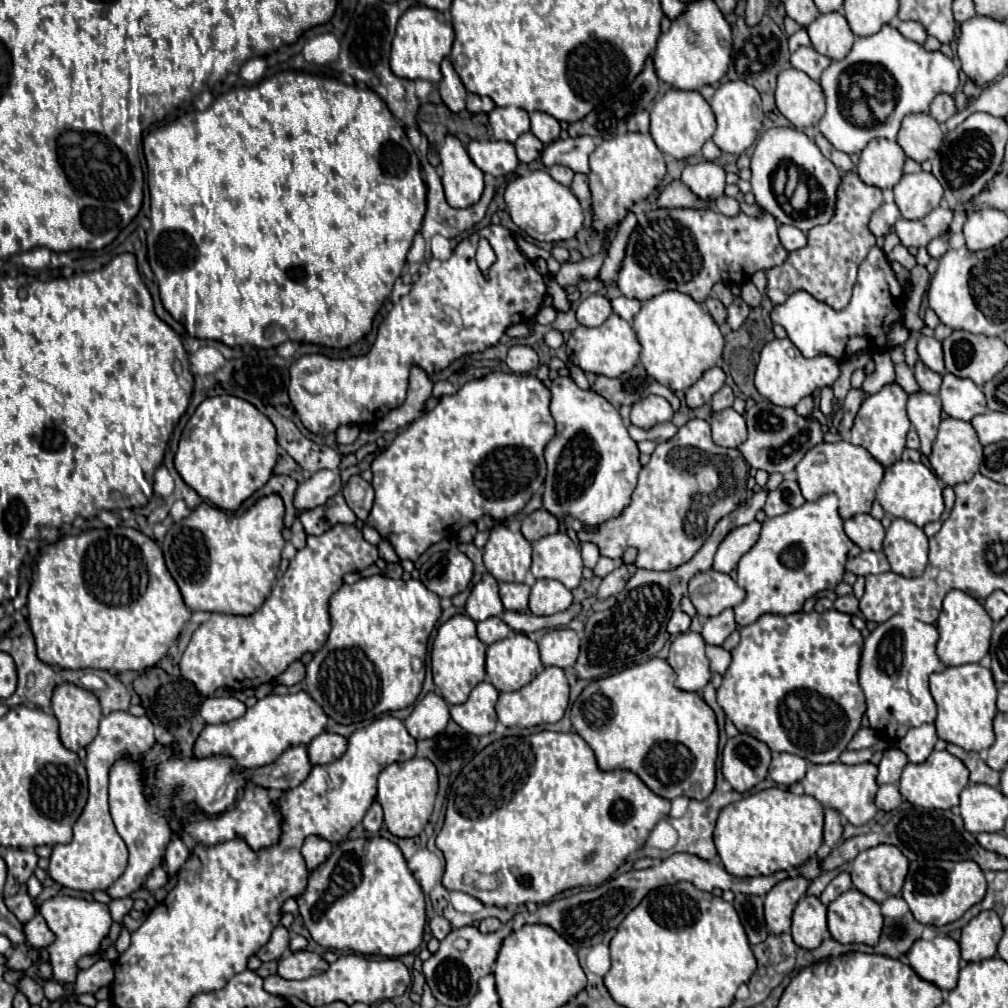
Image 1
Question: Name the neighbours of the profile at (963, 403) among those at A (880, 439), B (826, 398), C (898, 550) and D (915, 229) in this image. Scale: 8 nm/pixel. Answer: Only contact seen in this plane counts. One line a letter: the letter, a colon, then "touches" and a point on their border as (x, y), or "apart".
A: apart
B: apart
C: apart
D: apart

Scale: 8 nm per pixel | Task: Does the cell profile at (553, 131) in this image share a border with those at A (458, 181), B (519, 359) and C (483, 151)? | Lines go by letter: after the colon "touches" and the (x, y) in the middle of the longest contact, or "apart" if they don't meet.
A: apart
B: apart
C: apart

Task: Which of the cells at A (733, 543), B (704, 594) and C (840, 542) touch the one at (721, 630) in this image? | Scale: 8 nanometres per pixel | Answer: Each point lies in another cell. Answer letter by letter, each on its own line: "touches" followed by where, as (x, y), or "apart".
A: apart
B: touches (718, 613)
C: touches (733, 616)

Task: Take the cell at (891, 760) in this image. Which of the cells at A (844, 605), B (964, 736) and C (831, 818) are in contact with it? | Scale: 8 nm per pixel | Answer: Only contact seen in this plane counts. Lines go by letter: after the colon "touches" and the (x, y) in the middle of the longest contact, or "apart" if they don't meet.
A: apart
B: apart
C: apart

